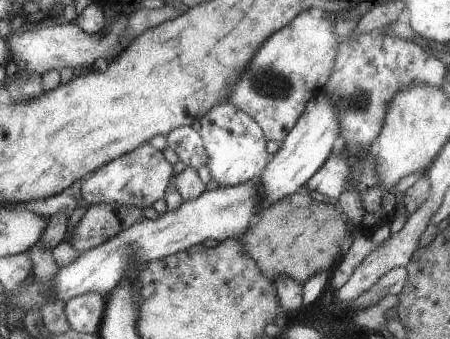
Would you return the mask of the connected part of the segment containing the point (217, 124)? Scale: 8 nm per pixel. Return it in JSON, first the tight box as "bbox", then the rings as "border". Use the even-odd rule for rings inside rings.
{"bbox":[199,102,271,187],"border":[[[227,102],[213,106],[200,119],[199,124],[199,135],[207,152],[207,168],[211,172],[211,180],[216,180],[219,187],[239,186],[243,182],[251,182],[257,179],[269,164],[271,154],[266,150],[268,141],[261,126],[233,104]]]}

